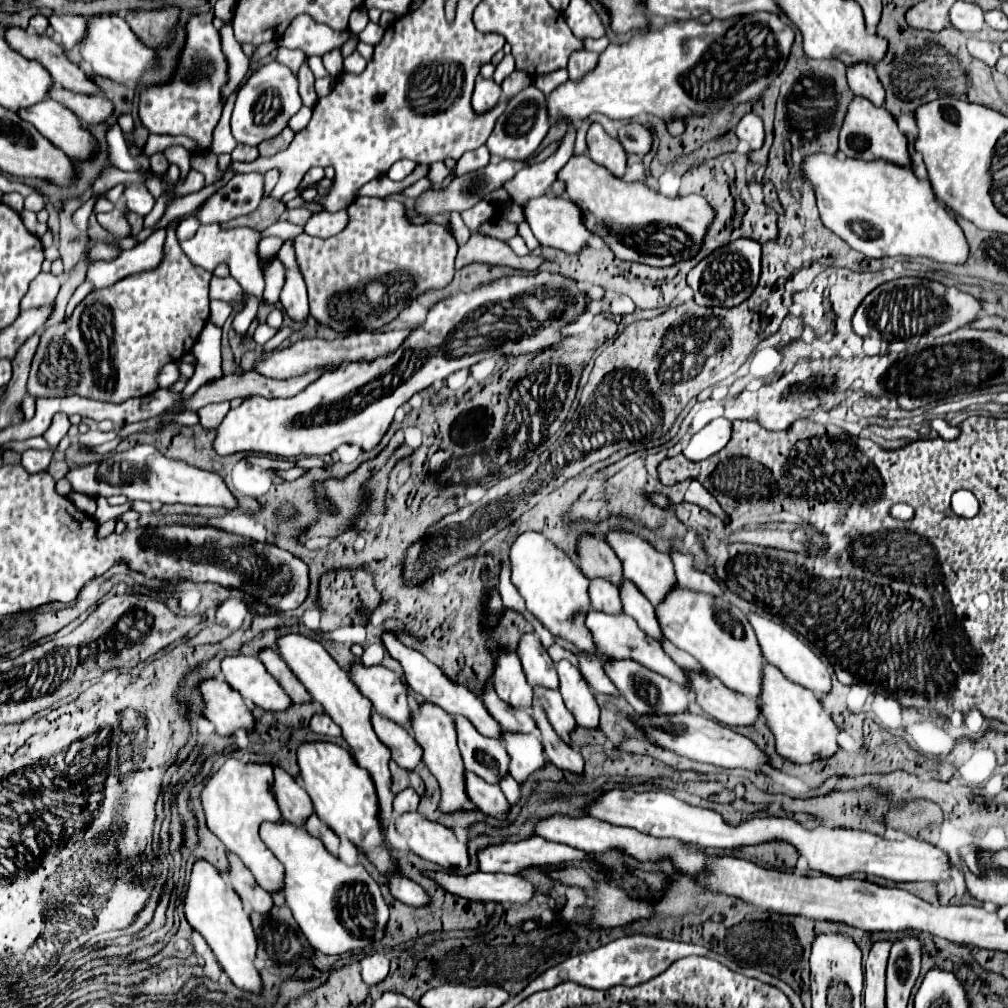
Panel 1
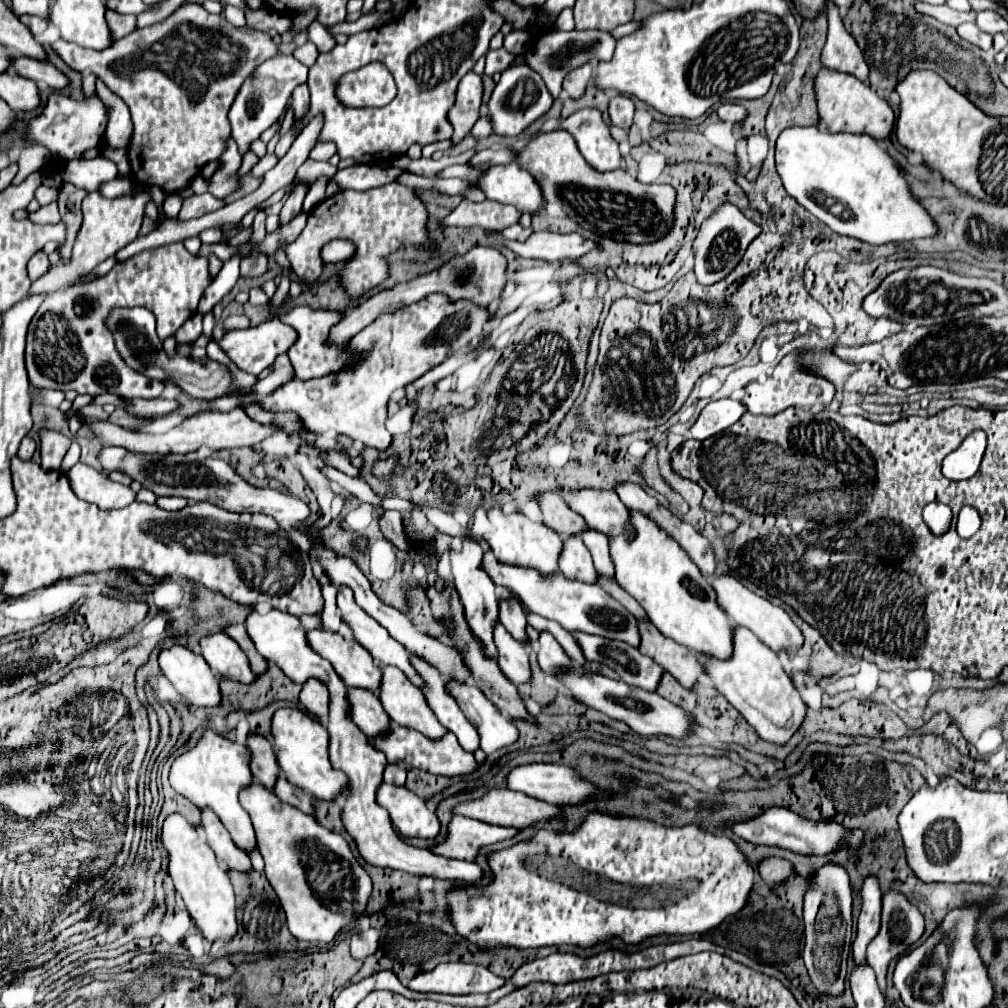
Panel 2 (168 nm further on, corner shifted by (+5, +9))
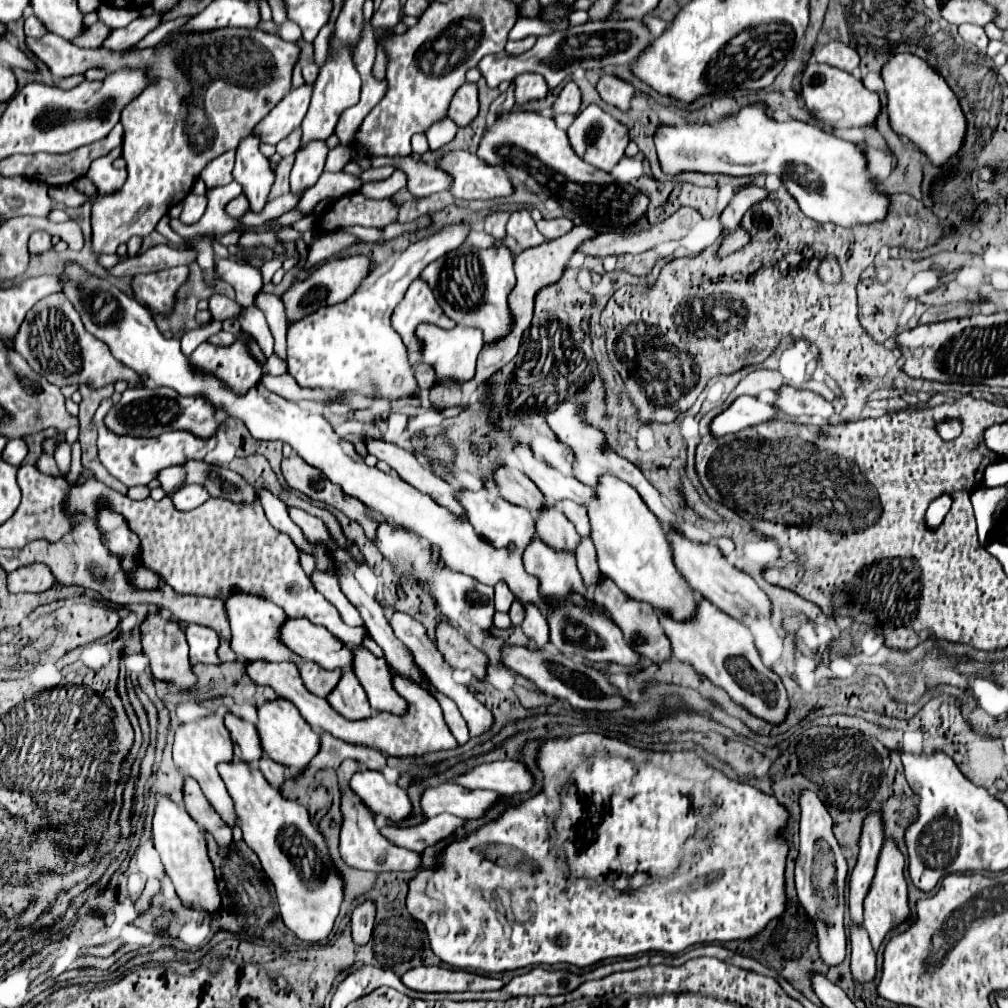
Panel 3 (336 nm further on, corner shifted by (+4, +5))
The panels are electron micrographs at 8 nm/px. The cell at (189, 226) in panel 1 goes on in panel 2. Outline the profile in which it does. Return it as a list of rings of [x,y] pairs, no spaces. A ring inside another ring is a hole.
[[[203,193],[203,195],[193,195],[189,199],[183,201],[183,207],[179,211],[179,219],[195,219],[195,217],[201,217],[205,213],[211,213],[211,211],[217,211],[221,209],[225,203],[217,197],[213,197],[211,193]]]

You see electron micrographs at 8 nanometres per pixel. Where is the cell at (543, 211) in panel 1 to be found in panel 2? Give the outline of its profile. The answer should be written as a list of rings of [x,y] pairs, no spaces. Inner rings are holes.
[[[517,163],[489,167],[479,181],[479,189],[491,201],[513,205],[517,211],[529,215],[539,213],[545,205],[539,183],[529,171],[519,169]]]

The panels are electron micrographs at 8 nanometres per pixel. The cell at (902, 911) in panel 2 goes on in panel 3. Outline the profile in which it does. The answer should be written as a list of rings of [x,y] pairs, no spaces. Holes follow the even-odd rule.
[[[886,837],[878,863],[876,863],[876,873],[872,879],[872,885],[868,889],[868,895],[864,899],[864,927],[870,933],[870,941],[874,949],[878,951],[884,935],[906,921],[910,915],[908,909],[908,893],[906,893],[906,879],[904,879],[904,855],[898,849],[894,837]]]

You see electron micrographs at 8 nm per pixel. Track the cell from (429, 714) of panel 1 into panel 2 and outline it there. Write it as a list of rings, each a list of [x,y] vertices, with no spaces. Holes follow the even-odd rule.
[[[383,667],[383,689],[379,699],[393,723],[415,729],[433,741],[447,735],[447,729],[431,711],[427,697],[405,677],[403,671]]]

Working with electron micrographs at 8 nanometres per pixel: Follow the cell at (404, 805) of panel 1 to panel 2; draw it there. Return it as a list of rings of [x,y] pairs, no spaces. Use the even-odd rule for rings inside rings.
[[[387,765],[383,777],[385,777],[385,783],[403,787],[405,781],[407,781],[407,771],[405,771],[405,769],[399,769],[399,767],[395,767],[395,765]]]

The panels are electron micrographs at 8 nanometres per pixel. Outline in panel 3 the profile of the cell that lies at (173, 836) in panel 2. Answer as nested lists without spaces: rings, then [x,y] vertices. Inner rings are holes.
[[[156,795],[156,811],[152,817],[152,839],[162,859],[162,865],[170,875],[176,887],[176,893],[184,901],[184,905],[206,911],[206,913],[216,913],[220,909],[220,893],[216,889],[214,869],[208,859],[204,833],[200,831],[200,827],[184,807],[180,807],[178,803],[174,803],[164,795]],[[190,901],[196,901],[196,903],[190,903]]]

